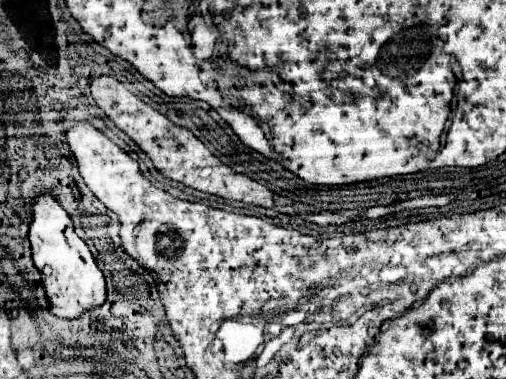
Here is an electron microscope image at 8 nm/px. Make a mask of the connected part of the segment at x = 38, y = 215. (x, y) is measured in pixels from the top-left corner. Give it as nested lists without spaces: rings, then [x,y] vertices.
[[[43,193],[33,203],[33,221],[29,229],[33,263],[43,275],[43,287],[49,299],[49,311],[61,319],[77,319],[85,311],[105,303],[105,277],[99,271],[89,247],[75,233],[71,217],[61,209],[51,193]]]

